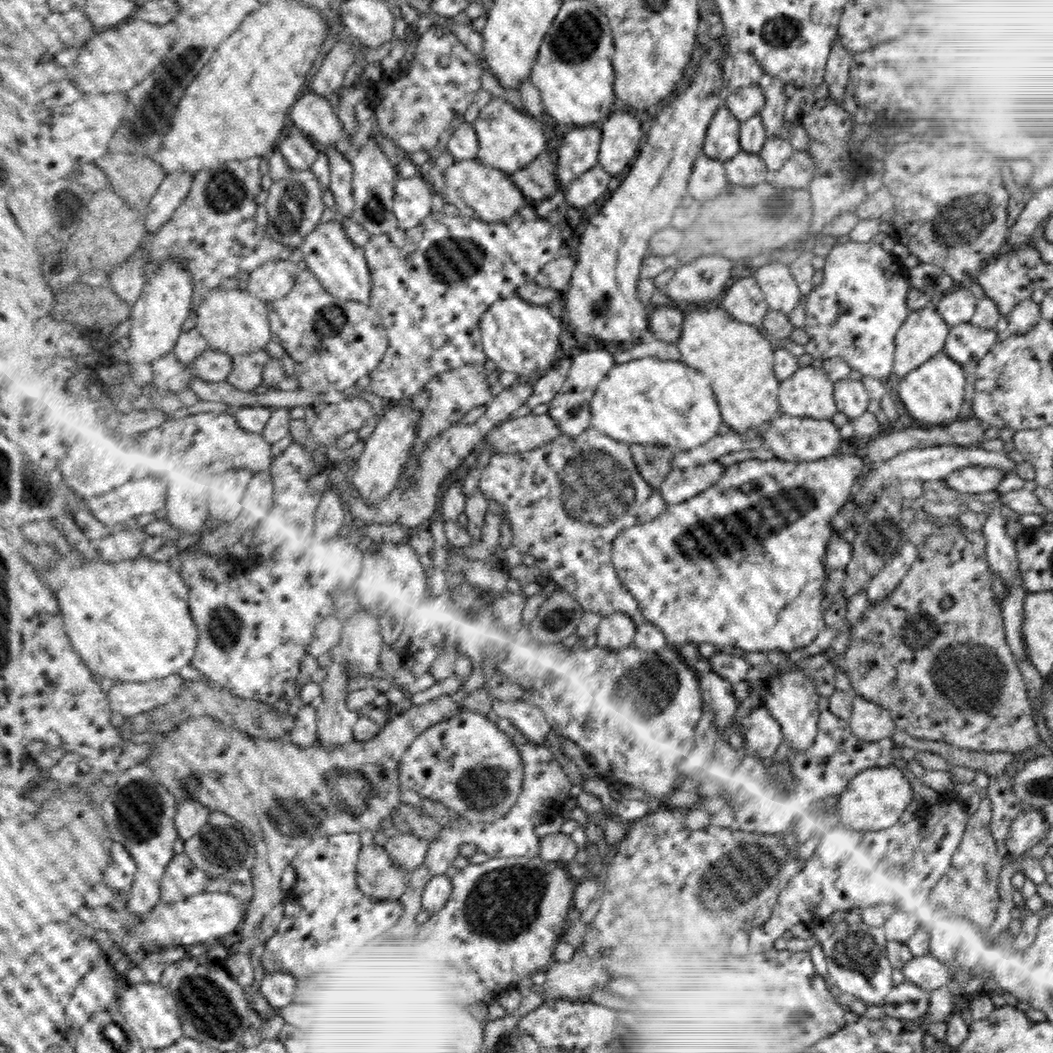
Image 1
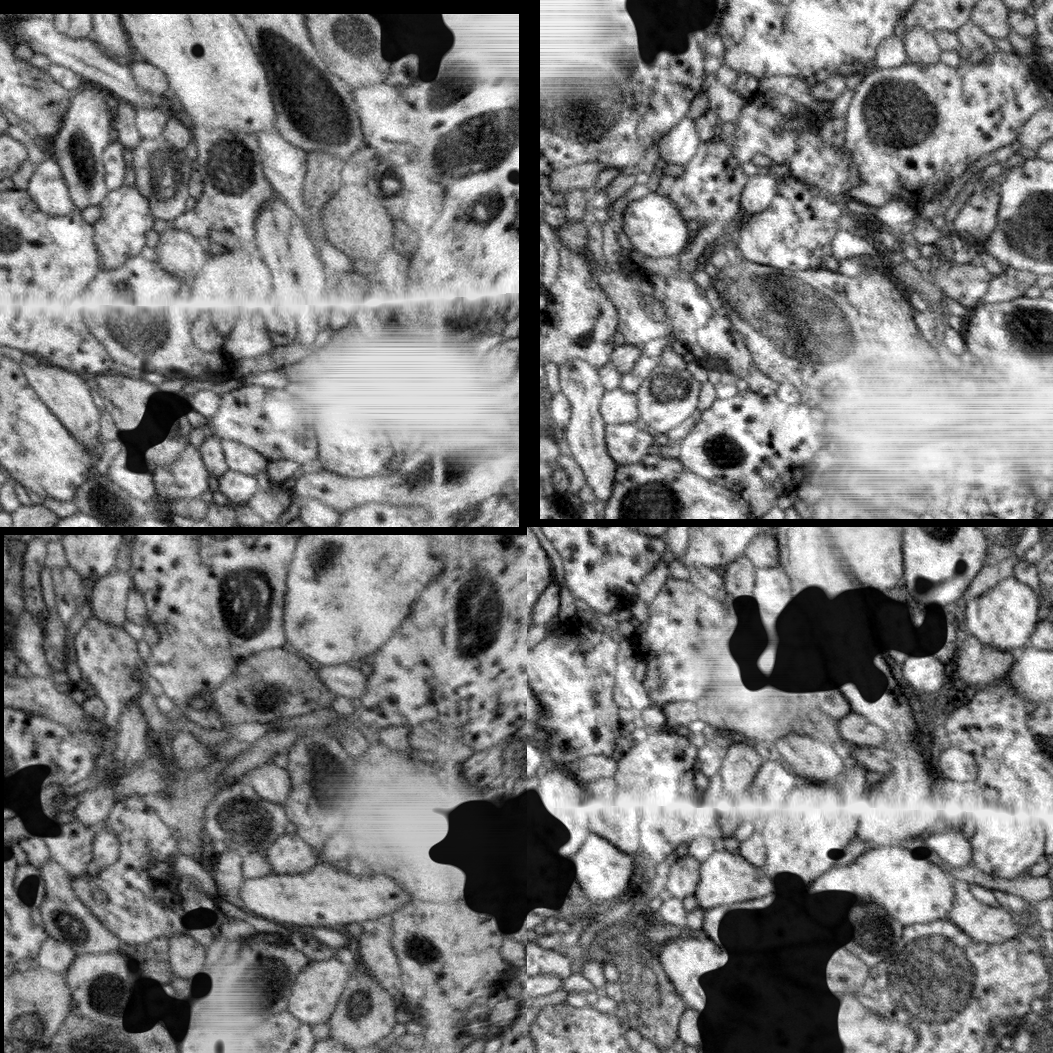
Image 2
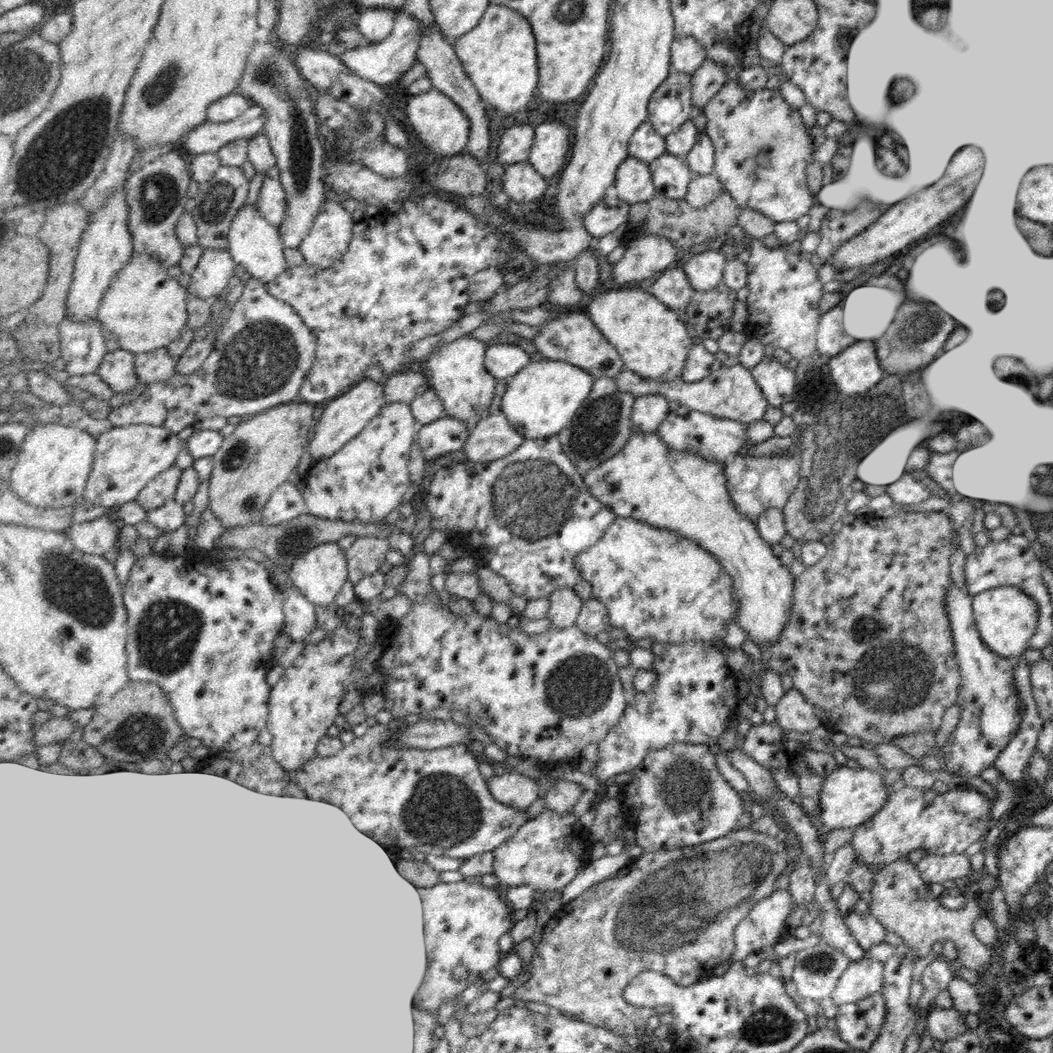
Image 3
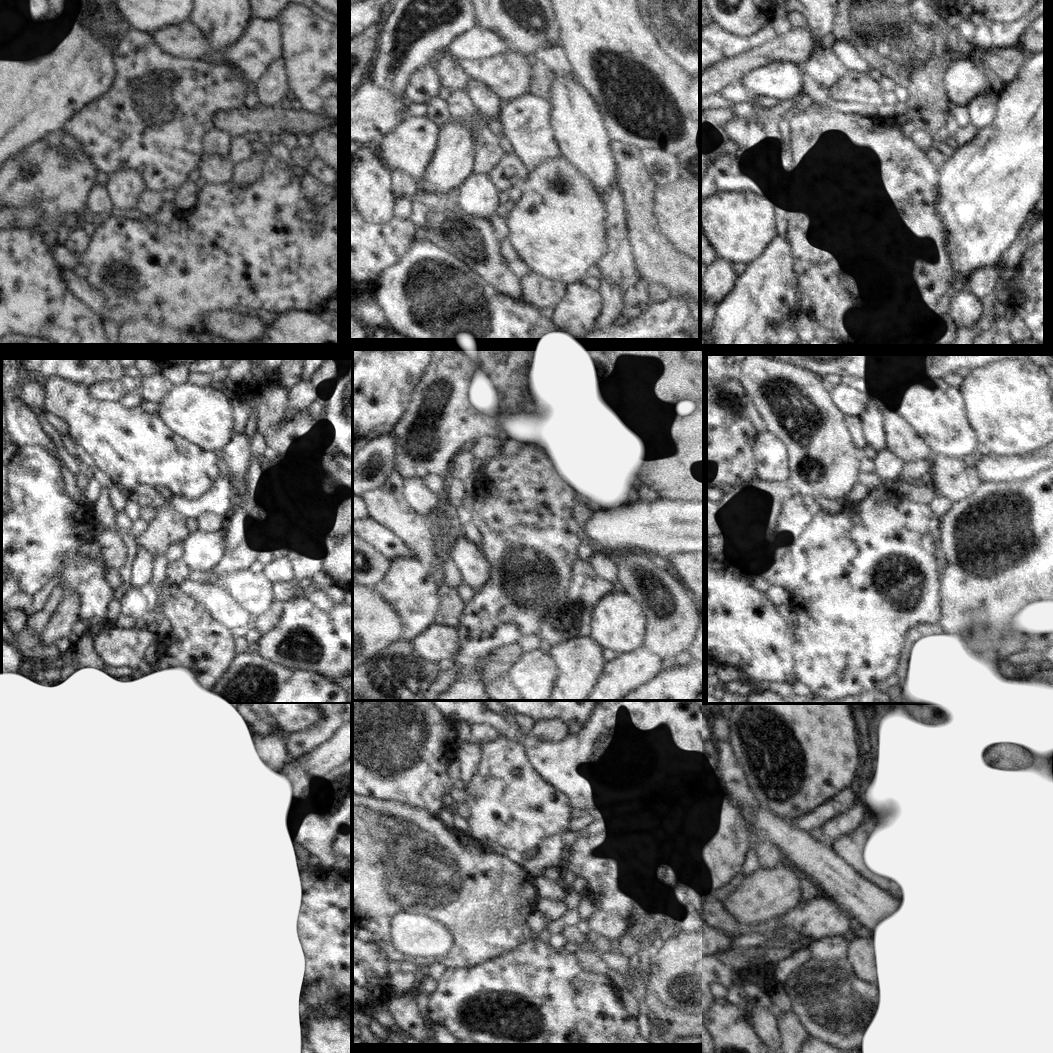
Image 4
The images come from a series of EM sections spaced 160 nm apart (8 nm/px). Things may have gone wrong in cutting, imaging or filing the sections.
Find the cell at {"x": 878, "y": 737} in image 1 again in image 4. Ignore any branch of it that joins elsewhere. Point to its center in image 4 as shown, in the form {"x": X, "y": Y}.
{"x": 966, "y": 310}

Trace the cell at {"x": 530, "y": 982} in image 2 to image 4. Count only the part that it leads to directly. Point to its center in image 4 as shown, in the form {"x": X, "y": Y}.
{"x": 856, "y": 86}

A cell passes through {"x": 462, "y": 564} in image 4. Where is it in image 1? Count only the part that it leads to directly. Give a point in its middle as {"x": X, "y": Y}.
{"x": 278, "y": 988}

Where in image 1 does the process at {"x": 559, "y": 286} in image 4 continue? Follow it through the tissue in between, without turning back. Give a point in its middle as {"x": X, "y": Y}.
{"x": 209, "y": 366}

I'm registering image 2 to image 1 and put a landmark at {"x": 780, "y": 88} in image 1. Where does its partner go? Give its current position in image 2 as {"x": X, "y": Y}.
{"x": 734, "y": 578}

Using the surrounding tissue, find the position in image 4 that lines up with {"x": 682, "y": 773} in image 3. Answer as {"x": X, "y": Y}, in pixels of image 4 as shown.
{"x": 382, "y": 722}

